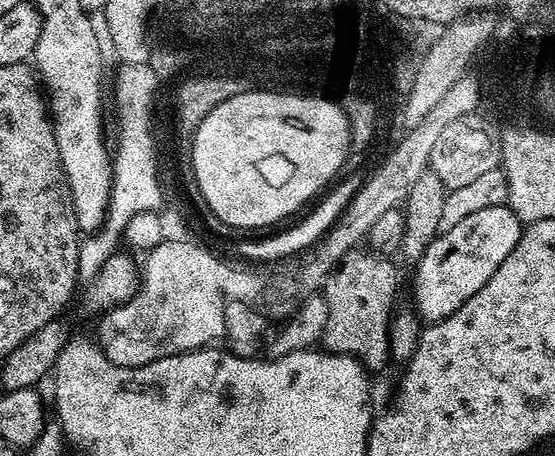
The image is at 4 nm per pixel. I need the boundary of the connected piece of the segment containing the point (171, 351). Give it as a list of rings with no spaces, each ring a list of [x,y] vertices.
[[[196,239],[187,242],[162,241],[157,247],[146,251],[143,256],[144,265],[142,261],[138,271],[139,282],[136,291],[124,303],[109,308],[99,316],[100,324],[96,327],[94,339],[104,350],[106,357],[114,361],[114,365],[146,365],[162,357],[181,355],[184,351],[198,351],[223,340],[224,335],[220,328],[224,304],[233,299],[233,296],[236,296],[236,299],[245,299],[256,295],[256,292],[260,291],[261,281],[255,276],[244,275],[243,272],[232,271],[232,268],[216,263],[216,254],[213,248],[203,247]]]

